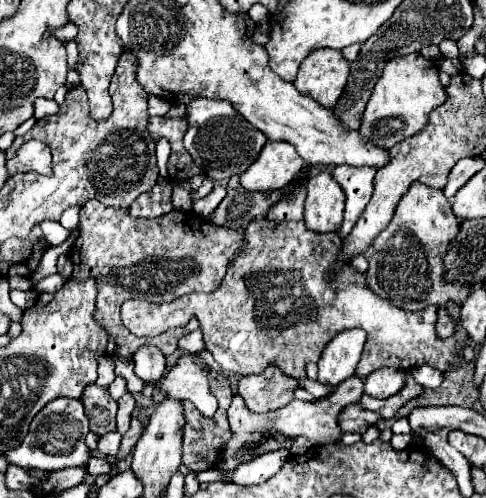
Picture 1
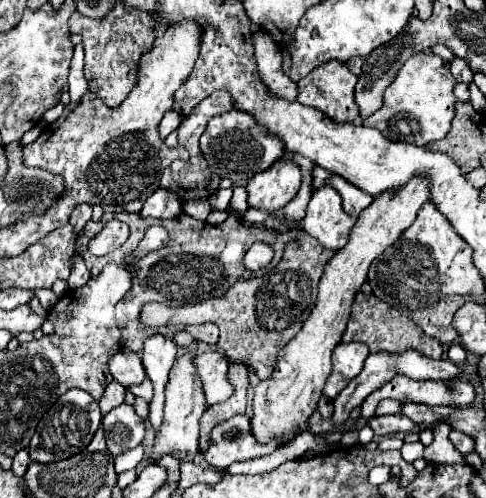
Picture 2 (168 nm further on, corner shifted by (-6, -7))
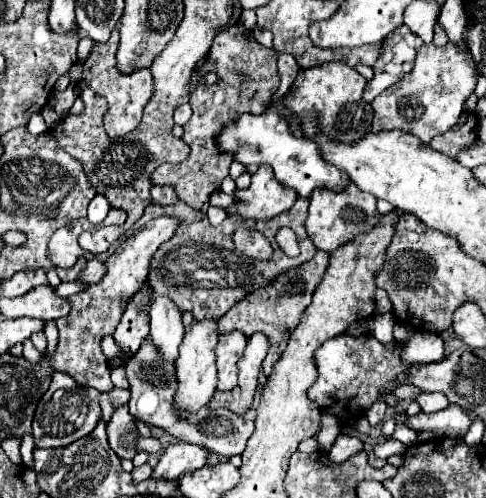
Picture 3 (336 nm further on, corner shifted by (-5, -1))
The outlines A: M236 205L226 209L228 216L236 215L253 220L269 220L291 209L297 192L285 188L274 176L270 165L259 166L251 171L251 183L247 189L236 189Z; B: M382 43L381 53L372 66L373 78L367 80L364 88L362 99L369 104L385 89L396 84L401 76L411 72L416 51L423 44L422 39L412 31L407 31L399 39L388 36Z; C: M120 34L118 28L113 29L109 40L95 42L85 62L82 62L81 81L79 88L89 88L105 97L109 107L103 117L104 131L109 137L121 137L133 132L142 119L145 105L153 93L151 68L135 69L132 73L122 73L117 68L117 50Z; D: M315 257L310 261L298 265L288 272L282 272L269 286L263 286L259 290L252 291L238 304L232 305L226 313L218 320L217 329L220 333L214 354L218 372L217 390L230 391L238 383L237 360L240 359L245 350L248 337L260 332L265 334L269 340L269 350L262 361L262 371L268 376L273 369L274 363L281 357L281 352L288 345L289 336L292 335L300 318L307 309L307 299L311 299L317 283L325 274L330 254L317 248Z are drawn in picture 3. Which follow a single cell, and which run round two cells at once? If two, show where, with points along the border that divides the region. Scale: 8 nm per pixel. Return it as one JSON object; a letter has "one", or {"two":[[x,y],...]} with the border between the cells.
{"A":"one","B":"one","C":"one","D":{"two":[[220,334],[231,330],[240,330],[247,338]]}}

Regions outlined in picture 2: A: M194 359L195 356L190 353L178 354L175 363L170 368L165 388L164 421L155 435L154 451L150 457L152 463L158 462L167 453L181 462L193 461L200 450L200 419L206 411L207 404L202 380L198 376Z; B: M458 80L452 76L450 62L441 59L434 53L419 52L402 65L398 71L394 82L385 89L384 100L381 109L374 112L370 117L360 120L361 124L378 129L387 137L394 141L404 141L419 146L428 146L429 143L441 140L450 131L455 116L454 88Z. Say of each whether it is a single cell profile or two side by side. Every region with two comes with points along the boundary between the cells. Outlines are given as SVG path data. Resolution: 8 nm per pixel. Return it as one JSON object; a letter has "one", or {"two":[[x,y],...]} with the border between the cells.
{"A":"one","B":"one"}

